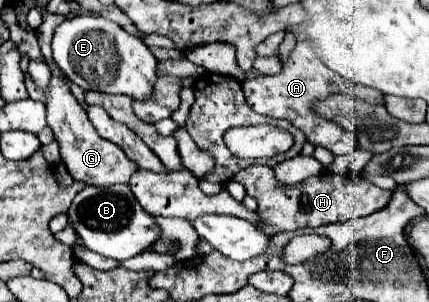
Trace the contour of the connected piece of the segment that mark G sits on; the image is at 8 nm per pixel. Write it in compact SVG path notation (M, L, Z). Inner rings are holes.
M51 75L45 95L47 95L47 123L53 129L55 141L61 147L61 159L63 159L69 175L75 181L81 181L85 185L95 185L95 187L127 183L129 175L133 175L133 171L137 171L137 167L133 167L133 163L129 163L129 159L121 151L121 147L117 147L97 135L97 131L91 127L91 121L89 121L85 109L77 103L77 99L71 93L71 81L65 75L61 75L61 77Z

